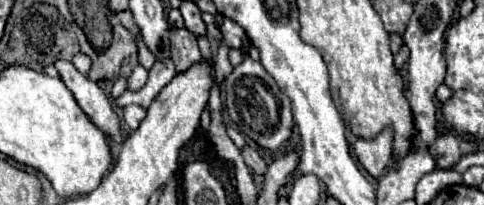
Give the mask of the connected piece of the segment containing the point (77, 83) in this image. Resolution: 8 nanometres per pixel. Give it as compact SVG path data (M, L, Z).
M58 60L54 66L58 68L60 78L66 84L66 88L74 94L82 112L90 120L94 120L94 126L100 128L108 136L108 140L122 144L124 134L122 134L118 114L114 112L114 106L112 106L108 94L96 82L92 82L88 76L80 74L72 62Z

